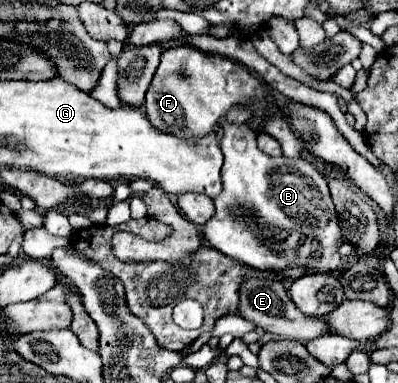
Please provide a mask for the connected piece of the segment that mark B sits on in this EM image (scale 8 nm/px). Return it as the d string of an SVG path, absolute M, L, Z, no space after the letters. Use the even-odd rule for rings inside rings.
M225 117L219 119L219 127L223 129L221 151L225 155L225 163L221 169L223 191L217 195L215 201L215 215L203 225L201 233L207 243L221 251L223 255L241 261L259 271L273 271L289 275L297 279L309 273L333 273L341 267L343 257L339 255L339 247L343 245L341 227L337 219L335 205L331 201L327 181L323 175L307 161L307 159L289 159L269 157L257 147L257 133L247 123L225 123ZM293 233L293 249L281 249L285 237Z

